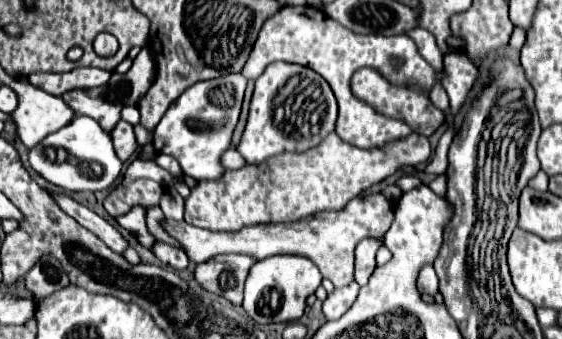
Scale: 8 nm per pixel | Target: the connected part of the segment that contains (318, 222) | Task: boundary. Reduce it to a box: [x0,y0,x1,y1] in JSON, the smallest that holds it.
[163,192,395,288]

